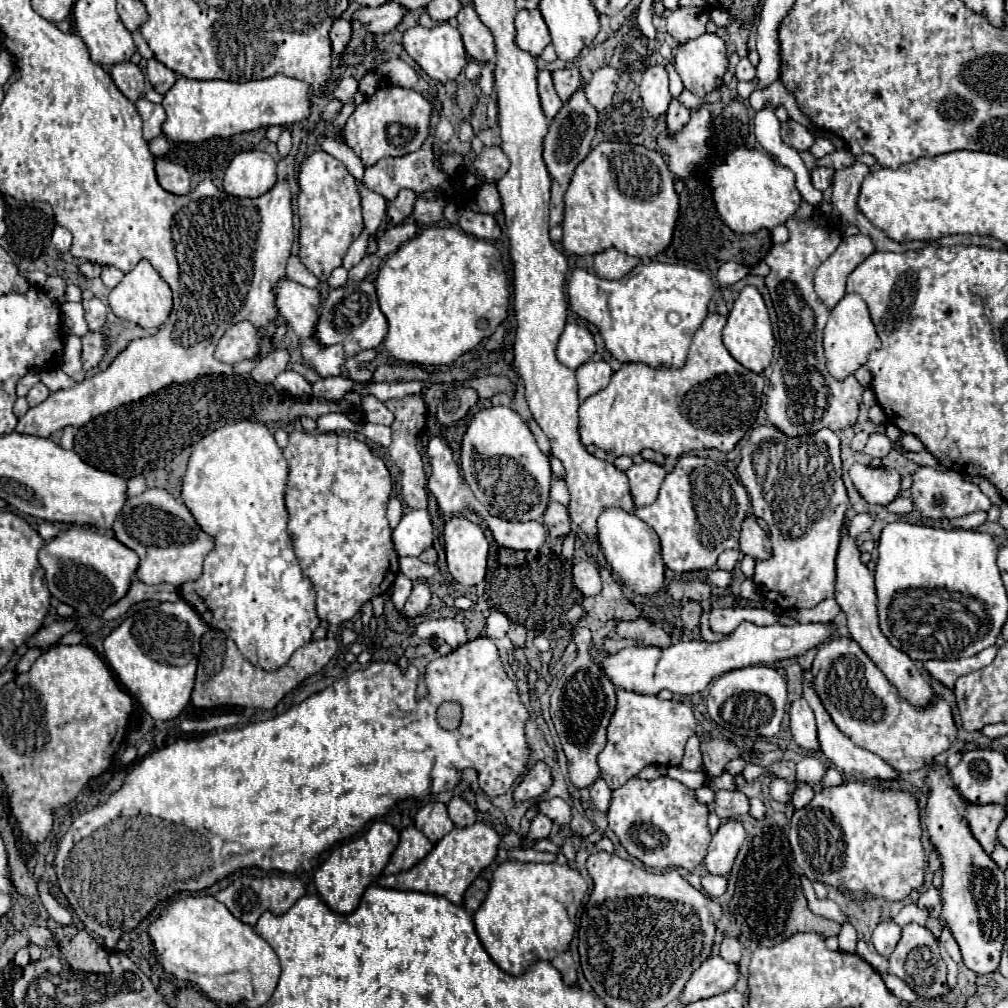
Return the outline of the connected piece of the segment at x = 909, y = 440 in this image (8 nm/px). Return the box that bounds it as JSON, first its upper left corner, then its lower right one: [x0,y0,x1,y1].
[901,433,925,453]

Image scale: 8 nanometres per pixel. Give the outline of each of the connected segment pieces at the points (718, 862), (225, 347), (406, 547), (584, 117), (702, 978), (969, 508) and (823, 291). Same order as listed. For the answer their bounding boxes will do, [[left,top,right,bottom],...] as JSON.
[[705,821,745,875],[215,321,259,365],[393,509,433,557],[543,87,599,185],[679,955,737,1005],[911,465,991,519],[813,235,875,309]]

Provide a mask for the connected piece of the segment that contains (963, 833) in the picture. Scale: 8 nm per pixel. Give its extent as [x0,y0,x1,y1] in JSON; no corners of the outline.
[925,761,1005,973]

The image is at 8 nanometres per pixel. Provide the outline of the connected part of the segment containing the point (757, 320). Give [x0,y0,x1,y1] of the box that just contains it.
[723,285,775,373]

